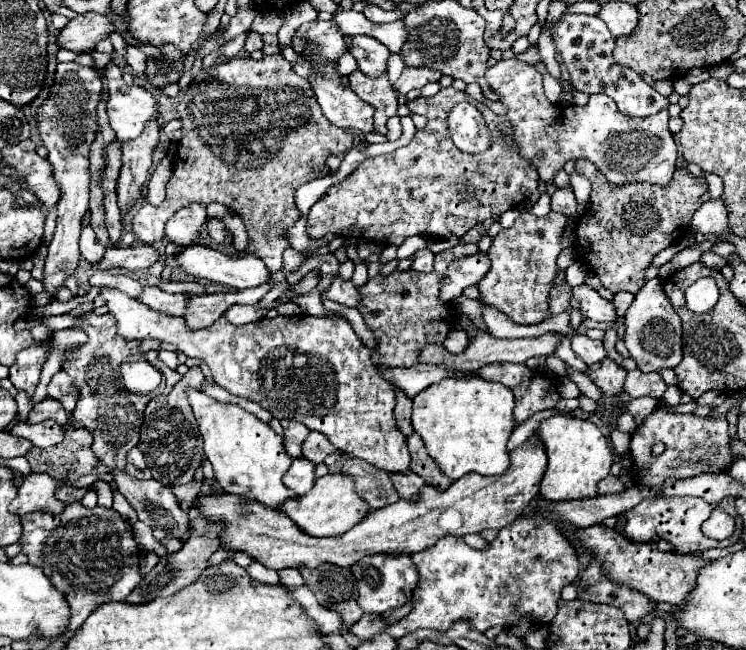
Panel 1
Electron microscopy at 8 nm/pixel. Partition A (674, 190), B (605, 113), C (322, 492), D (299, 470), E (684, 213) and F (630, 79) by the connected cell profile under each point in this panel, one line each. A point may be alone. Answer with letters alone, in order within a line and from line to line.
A E
B
C
D
F

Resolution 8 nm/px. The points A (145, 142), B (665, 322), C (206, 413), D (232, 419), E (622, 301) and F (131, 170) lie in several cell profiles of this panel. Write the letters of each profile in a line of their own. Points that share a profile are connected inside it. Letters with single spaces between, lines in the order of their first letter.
A F
B
C D
E

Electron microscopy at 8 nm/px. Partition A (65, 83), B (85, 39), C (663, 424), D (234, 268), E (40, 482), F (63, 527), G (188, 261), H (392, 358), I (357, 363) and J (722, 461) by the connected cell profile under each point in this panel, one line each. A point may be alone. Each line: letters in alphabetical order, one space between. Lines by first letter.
A
B
C J
D G
E
F
H
I

